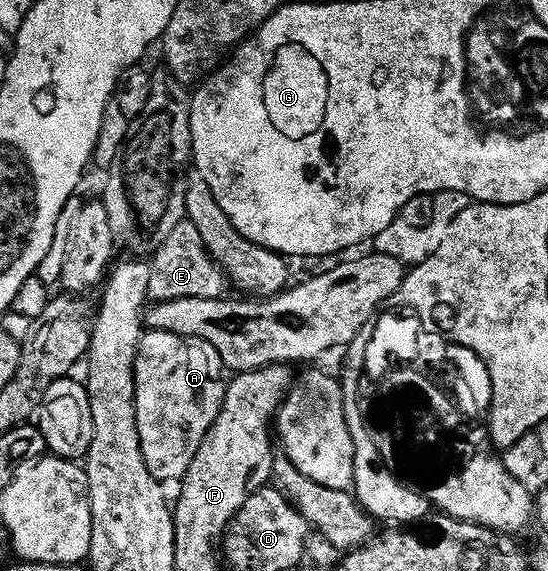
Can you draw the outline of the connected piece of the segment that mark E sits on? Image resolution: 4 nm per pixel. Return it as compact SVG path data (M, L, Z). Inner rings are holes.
M185 219L170 231L166 243L156 250L151 262L152 278L148 296L153 302L167 303L182 299L221 299L225 296L226 278L214 258L206 251L198 227Z

